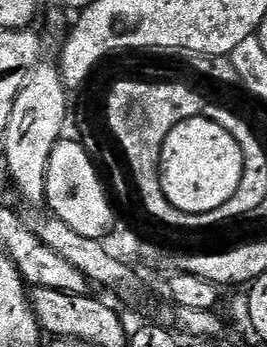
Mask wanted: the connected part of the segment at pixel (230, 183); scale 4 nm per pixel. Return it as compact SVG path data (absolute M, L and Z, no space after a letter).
M189 117L180 125L176 125L172 133L168 133L162 150L161 198L176 205L176 209L193 215L212 213L212 209L220 209L220 205L227 203L236 193L236 189L240 189L240 177L244 177L244 153L240 153L240 145L236 137L232 137L228 129L220 129L216 121Z

